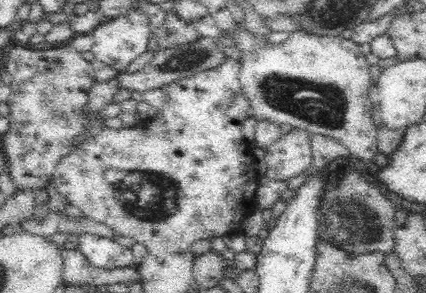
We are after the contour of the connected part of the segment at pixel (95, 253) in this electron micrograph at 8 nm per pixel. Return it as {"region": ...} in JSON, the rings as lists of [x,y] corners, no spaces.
{"region":[[[82,233],[78,236],[76,249],[92,266],[113,272],[116,268],[133,267],[134,257],[131,248],[116,240]]]}

